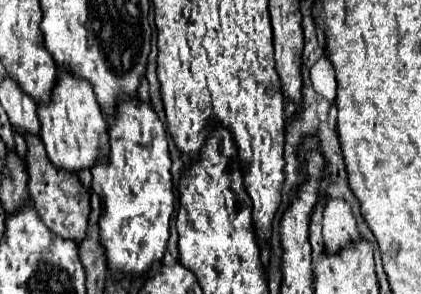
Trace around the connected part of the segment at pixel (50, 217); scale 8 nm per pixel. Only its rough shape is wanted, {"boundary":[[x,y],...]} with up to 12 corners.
{"boundary":[[27,141],[31,203],[59,237],[85,239],[89,193]]}

